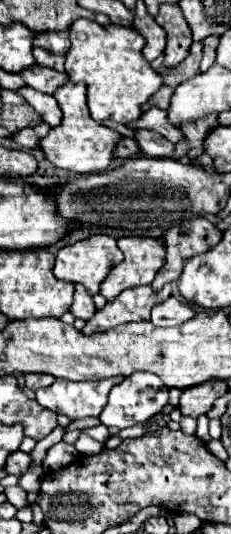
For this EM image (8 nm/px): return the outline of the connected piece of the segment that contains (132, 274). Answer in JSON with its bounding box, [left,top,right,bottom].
[100,237,164,301]

